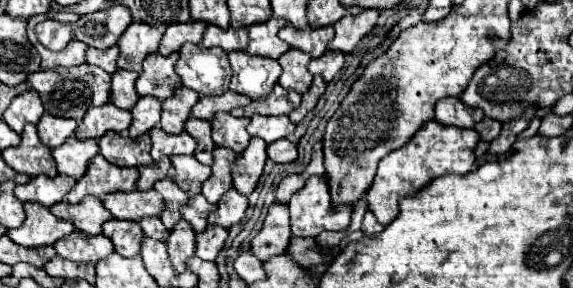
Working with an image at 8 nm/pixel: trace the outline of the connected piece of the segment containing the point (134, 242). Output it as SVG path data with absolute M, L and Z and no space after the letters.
M109 219L103 225L103 235L109 237L115 245L115 251L123 257L135 257L141 251L143 231L137 221L119 221Z

